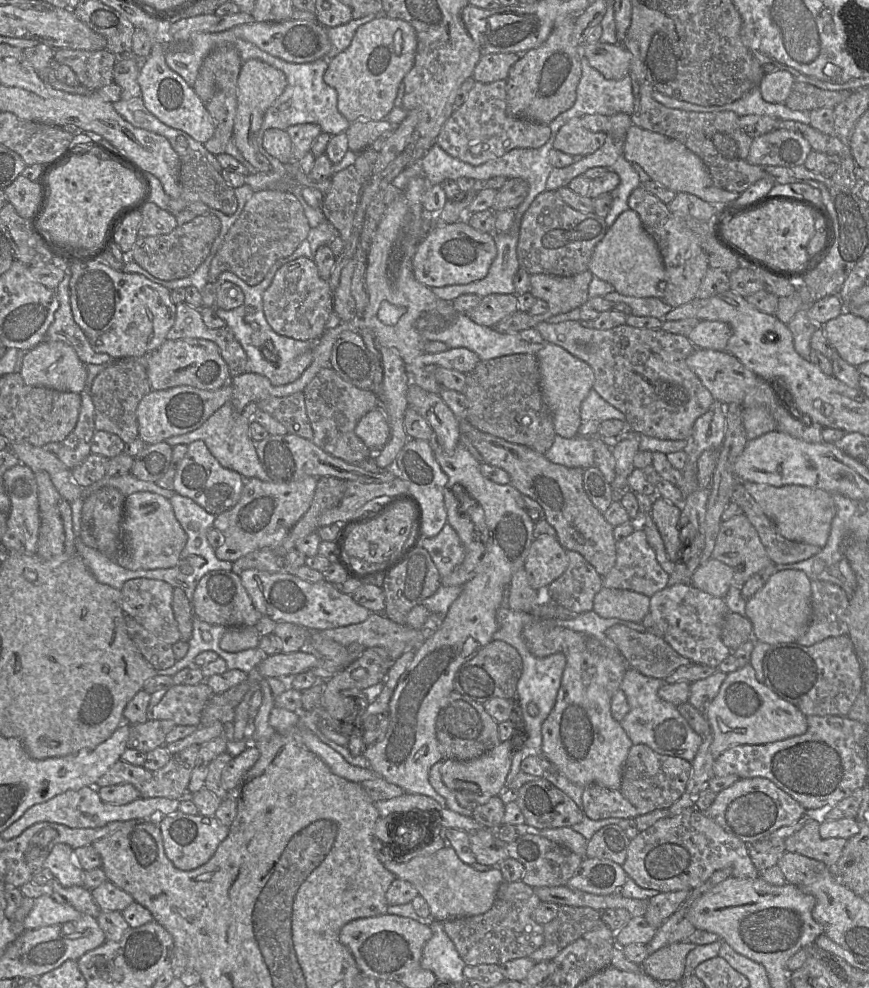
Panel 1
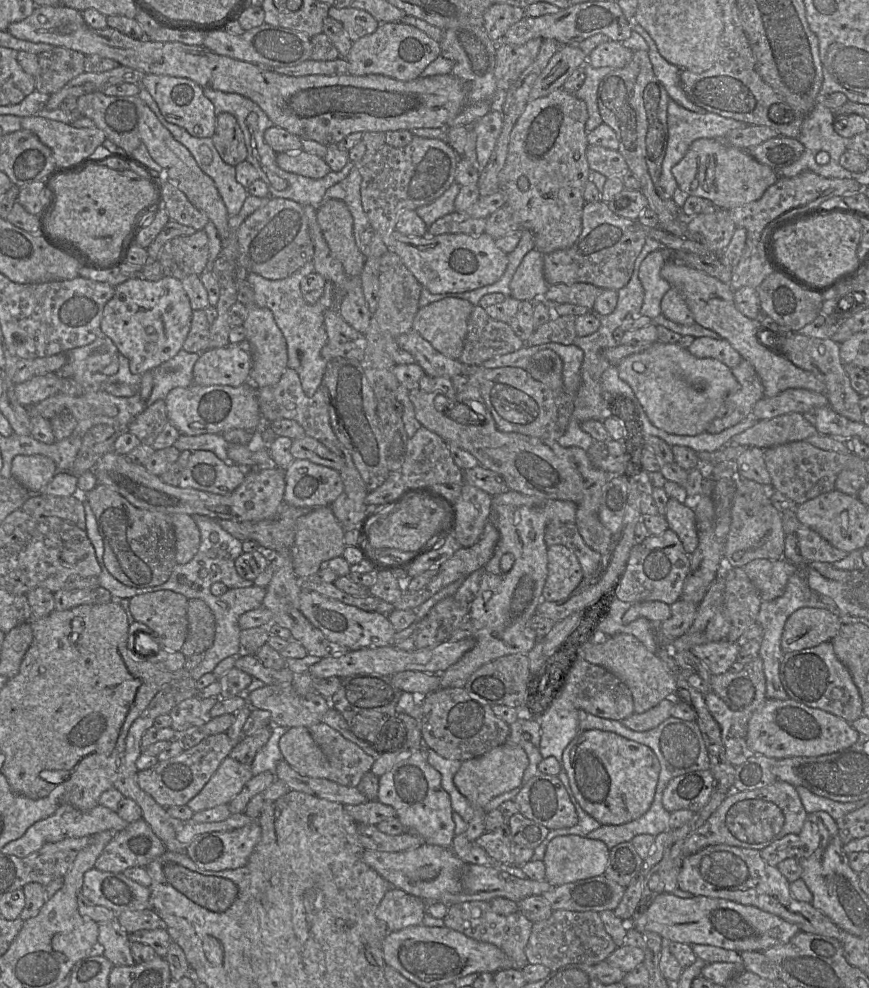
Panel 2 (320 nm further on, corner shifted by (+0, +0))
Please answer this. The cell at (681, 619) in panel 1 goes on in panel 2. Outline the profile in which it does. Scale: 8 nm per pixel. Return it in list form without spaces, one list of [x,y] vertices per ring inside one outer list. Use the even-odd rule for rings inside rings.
[[[727,639],[694,646],[690,651],[703,661],[712,674],[723,674],[737,660],[740,643]]]

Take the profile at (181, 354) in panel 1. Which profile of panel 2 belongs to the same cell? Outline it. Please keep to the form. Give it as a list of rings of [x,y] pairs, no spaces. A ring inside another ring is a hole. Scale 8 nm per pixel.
[[[246,343],[210,348],[200,353],[193,367],[193,385],[239,386],[249,381],[251,366]]]

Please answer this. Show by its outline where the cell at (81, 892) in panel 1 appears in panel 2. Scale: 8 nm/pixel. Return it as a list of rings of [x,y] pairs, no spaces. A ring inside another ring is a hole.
[[[113,919],[99,924],[98,944],[101,953],[114,966],[132,966],[135,964],[131,950],[129,934],[119,920]]]

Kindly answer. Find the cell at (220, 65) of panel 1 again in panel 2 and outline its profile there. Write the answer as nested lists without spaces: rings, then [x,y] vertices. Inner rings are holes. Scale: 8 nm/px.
[[[227,112],[218,114],[212,141],[226,164],[236,167],[246,161],[248,152],[244,135],[232,114]]]

